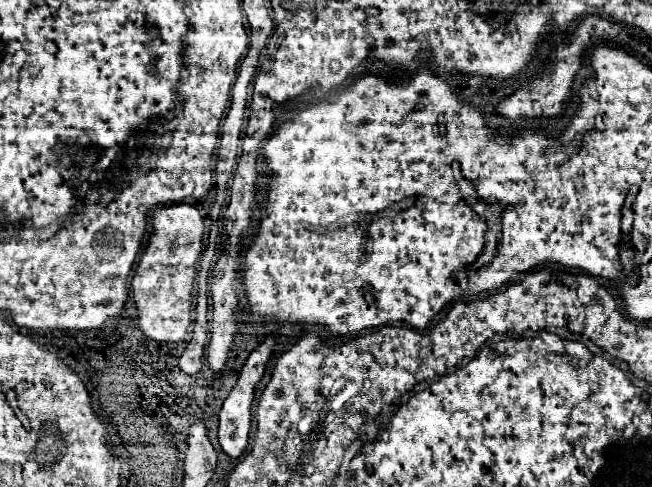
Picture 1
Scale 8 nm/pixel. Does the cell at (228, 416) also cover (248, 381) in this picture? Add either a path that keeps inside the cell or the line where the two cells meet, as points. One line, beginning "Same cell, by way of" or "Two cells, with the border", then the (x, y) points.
Same cell, by way of (241, 411)

